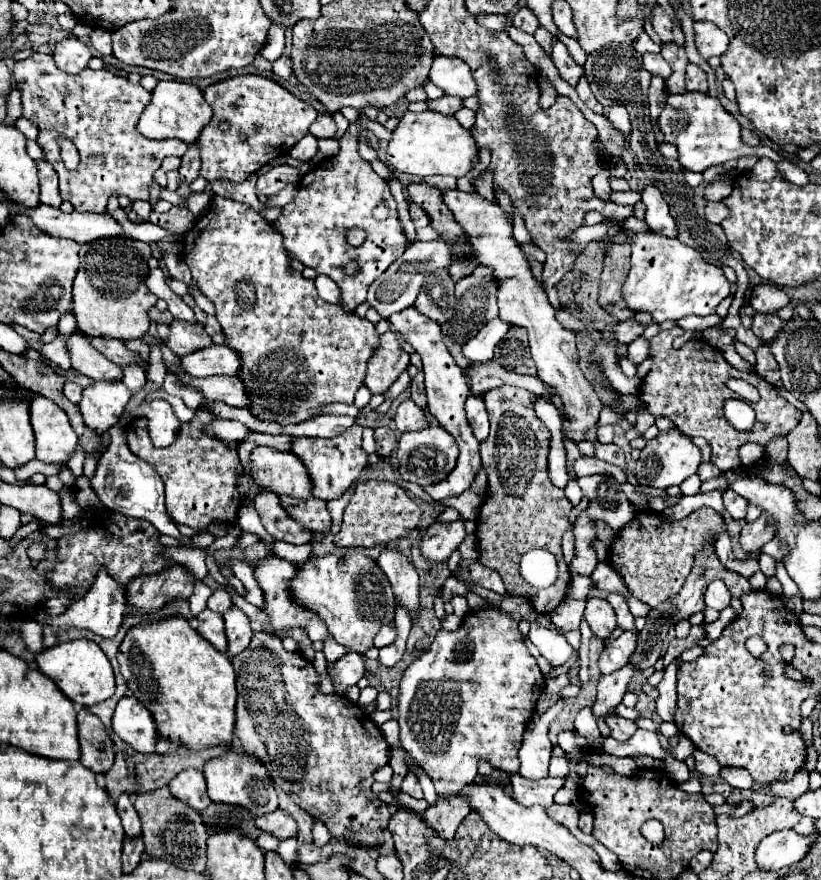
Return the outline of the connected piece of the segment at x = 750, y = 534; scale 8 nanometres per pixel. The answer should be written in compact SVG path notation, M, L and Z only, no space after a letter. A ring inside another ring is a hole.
M764 517L746 523L740 531L740 547L746 551L746 555L752 557L758 557L760 547L770 539L772 539L772 529L768 529L768 521L764 521Z

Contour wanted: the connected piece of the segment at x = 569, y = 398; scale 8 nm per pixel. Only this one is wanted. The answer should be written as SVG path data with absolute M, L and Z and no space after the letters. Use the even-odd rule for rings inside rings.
M458 189L446 191L444 203L452 209L456 221L462 225L464 233L472 239L472 249L474 249L472 253L476 255L478 263L492 267L496 279L500 281L500 289L498 289L500 319L528 329L530 353L532 353L532 359L536 361L538 377L544 383L552 385L556 389L554 395L562 399L562 405L568 417L568 427L566 427L568 437L574 439L576 443L586 439L584 431L596 425L600 409L602 409L602 401L598 399L594 387L590 385L590 381L584 377L580 369L578 355L576 355L576 335L564 329L556 321L554 307L550 305L546 291L534 279L530 265L520 251L520 243L516 243L516 239L512 237L512 223L506 219L500 205L492 205L480 195L462 193Z

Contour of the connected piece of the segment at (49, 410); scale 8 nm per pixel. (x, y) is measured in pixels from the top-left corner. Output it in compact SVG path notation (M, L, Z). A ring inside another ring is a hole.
M38 395L30 401L30 417L36 435L36 459L68 463L78 445L78 435L68 415L54 401Z

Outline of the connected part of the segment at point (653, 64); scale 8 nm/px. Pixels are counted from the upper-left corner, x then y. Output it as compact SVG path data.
M644 53L644 67L652 73L652 75L660 75L660 77L668 77L672 73L668 61L660 55L660 53Z

